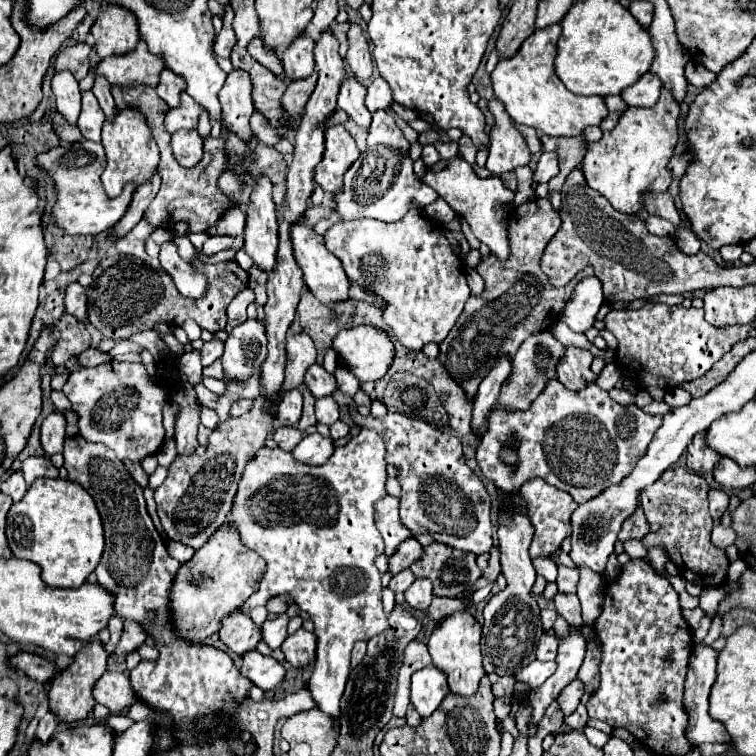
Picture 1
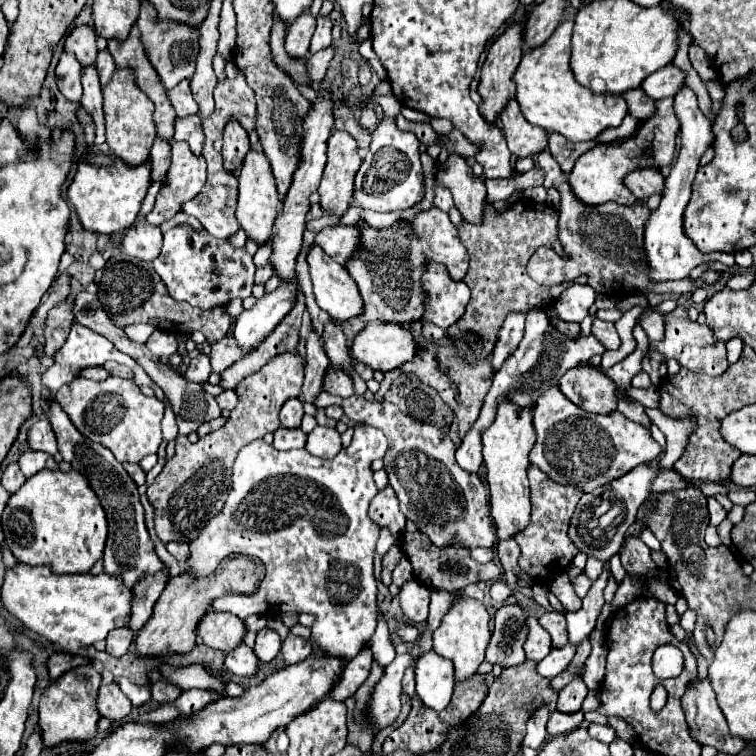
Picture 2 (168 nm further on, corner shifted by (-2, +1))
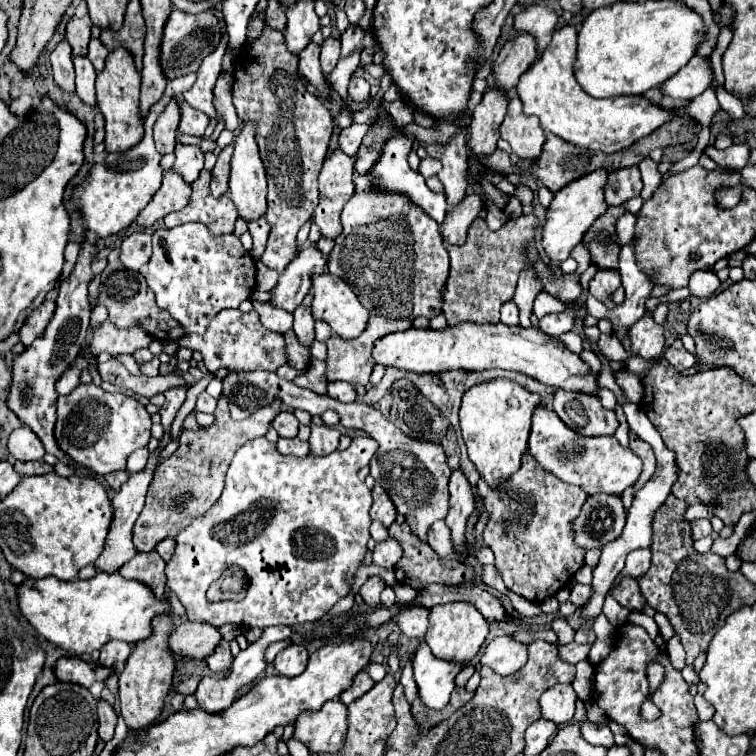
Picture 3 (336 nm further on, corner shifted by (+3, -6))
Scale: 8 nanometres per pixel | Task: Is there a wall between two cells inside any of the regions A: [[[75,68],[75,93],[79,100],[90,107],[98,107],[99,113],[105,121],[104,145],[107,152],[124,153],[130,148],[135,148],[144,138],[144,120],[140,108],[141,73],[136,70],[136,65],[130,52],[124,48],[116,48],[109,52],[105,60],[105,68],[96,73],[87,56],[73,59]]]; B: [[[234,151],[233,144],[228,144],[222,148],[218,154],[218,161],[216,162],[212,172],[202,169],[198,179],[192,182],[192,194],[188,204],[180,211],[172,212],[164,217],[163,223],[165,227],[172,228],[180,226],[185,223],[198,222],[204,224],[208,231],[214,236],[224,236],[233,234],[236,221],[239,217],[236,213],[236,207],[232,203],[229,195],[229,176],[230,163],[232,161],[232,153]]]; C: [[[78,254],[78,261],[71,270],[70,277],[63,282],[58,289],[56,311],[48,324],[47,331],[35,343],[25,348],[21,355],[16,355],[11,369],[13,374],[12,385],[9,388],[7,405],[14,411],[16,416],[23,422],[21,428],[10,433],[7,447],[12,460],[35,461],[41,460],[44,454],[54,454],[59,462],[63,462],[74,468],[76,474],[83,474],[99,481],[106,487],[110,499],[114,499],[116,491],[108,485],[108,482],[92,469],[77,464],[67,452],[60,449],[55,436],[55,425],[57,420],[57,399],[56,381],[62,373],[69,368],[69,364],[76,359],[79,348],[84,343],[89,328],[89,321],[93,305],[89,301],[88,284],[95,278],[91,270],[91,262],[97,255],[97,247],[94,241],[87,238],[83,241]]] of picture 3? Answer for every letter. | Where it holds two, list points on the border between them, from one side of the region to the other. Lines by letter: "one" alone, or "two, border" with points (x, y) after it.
A: two, border (97, 73), (94, 83), (97, 106)
B: two, border (211, 172), (210, 192), (215, 196), (228, 193)
C: two, border (23, 425), (29, 427), (35, 433), (46, 452)

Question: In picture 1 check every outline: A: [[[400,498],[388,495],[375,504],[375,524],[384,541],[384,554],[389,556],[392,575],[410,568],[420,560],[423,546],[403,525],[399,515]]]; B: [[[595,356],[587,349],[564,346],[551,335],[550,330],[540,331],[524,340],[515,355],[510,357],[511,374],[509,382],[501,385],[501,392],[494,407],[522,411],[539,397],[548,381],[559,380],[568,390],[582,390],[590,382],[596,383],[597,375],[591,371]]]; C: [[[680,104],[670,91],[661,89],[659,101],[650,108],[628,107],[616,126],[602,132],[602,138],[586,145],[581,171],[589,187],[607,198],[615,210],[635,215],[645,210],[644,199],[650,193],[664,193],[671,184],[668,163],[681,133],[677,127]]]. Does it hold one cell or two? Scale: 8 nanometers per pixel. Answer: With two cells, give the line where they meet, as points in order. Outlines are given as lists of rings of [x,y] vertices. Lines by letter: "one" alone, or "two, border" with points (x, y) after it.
A: two, border (411, 537), (404, 539), (389, 556)
B: two, border (564, 346), (563, 354), (555, 365), (556, 378)
C: one

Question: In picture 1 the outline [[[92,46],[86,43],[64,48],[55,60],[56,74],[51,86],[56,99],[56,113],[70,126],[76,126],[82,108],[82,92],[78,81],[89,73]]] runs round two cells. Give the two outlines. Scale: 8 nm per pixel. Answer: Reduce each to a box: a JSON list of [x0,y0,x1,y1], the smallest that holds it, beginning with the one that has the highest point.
[[55,43,92,80],[51,72,82,126]]

